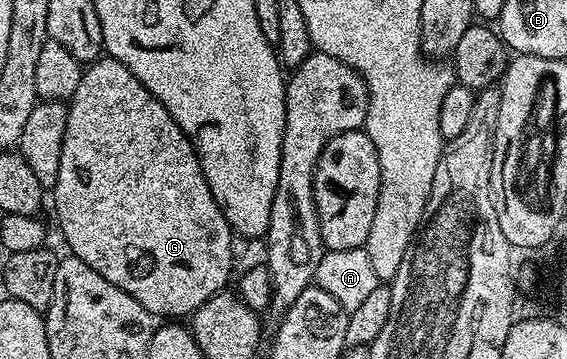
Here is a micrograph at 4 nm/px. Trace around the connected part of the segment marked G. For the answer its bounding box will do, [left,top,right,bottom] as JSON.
[53,57,233,317]

